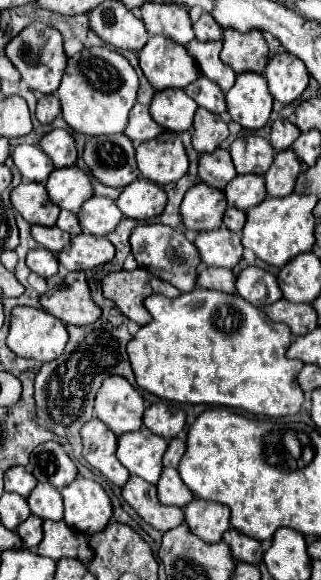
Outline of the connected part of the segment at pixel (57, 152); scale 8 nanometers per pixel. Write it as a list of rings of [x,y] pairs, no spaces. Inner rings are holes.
[[[51,130],[39,142],[43,152],[53,160],[55,166],[73,166],[77,160],[75,140],[67,130]]]

